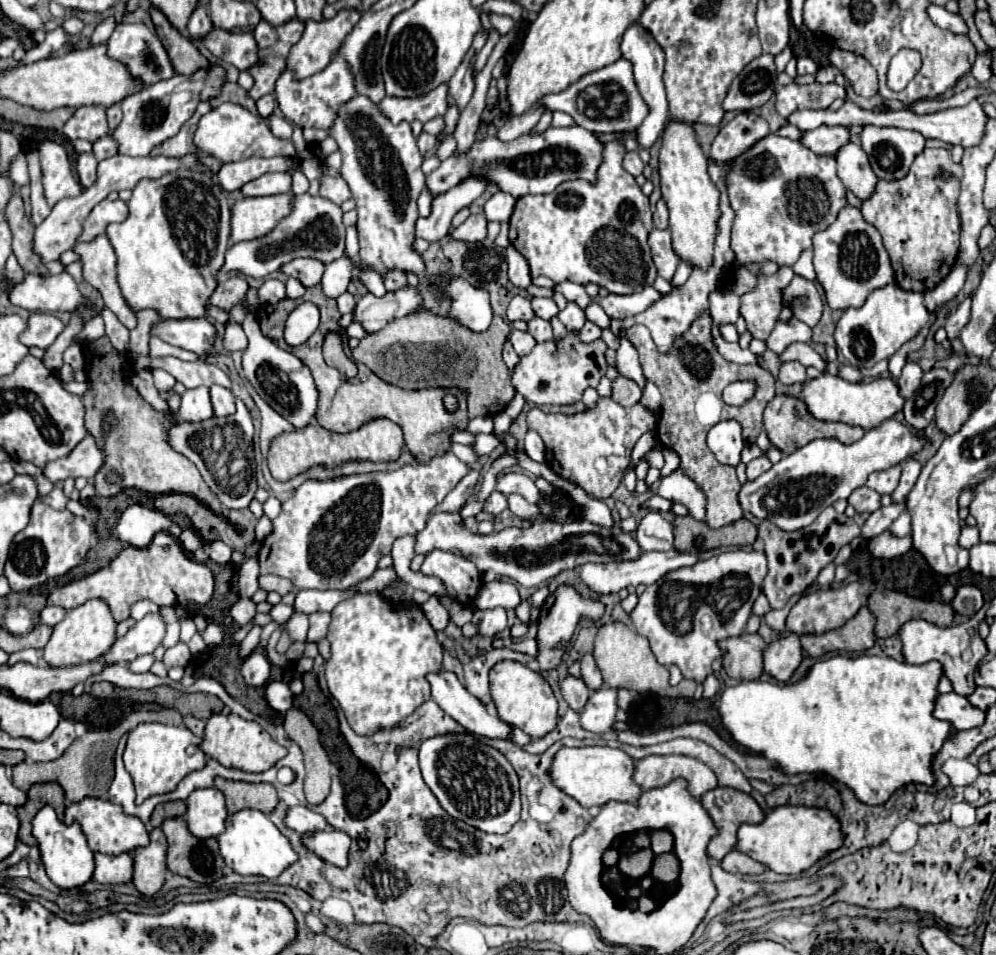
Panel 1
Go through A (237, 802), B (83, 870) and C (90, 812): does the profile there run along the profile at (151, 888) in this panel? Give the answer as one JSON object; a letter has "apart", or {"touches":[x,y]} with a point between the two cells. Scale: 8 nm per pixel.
{"A":"apart","B":"apart","C":{"touches":[145,845]}}

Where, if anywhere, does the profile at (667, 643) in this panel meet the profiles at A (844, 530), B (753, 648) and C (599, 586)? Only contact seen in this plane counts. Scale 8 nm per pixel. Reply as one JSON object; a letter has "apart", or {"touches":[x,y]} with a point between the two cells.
{"A":{"touches":[766,572]},"B":{"touches":[725,639]},"C":{"touches":[671,571]}}

